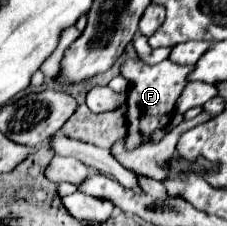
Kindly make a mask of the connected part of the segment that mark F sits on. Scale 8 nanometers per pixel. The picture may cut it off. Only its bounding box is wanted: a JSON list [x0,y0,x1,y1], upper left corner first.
[121,59,195,149]

